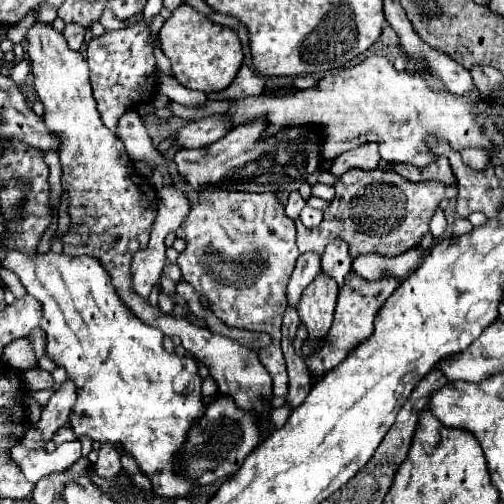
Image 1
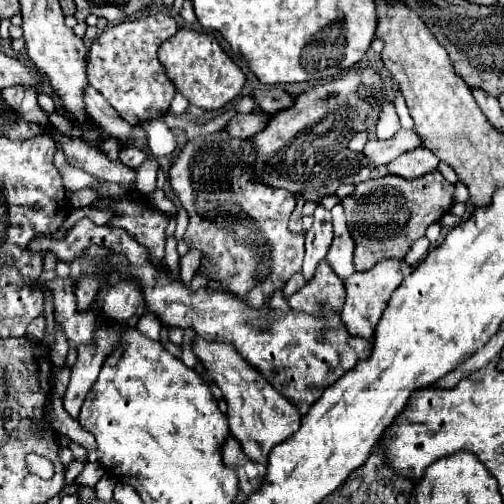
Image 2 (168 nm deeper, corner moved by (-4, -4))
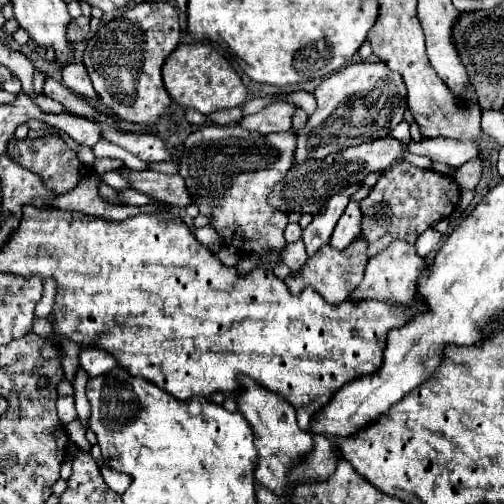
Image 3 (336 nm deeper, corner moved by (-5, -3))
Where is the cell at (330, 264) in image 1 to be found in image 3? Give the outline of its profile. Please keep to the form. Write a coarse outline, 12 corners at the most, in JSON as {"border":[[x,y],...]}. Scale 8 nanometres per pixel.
{"border":[[360,202],[340,216],[330,244],[342,250],[360,234]]}

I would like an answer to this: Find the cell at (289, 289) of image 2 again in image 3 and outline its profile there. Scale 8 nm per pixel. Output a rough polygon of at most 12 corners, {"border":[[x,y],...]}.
{"border":[[302,238],[286,244],[280,262],[290,270],[302,268],[308,254]]}

